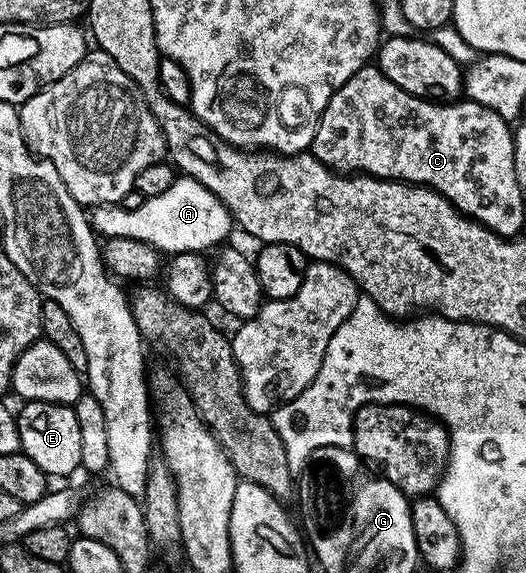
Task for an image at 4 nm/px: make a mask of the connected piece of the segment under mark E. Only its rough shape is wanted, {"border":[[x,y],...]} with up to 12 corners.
{"border":[[74,405],[17,410],[19,448],[41,472],[81,467]]}

